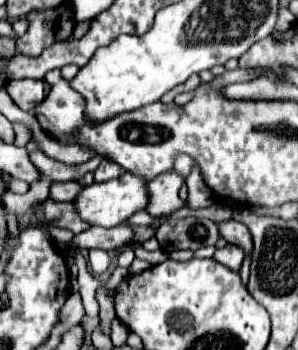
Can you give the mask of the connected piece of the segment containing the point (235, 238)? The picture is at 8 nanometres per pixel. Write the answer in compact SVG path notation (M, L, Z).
M221 221L219 223L219 235L233 245L239 245L245 249L245 253L251 253L253 241L249 239L249 229L239 221Z

